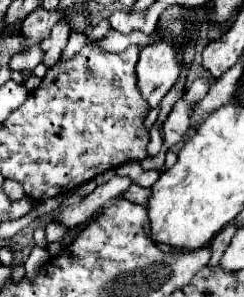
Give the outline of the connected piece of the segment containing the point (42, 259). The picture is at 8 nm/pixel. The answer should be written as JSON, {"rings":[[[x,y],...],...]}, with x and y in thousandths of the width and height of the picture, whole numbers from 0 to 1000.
{"rings":[[[143,828],[98,892],[107,926],[131,933],[201,872],[209,862],[193,838]]]}

